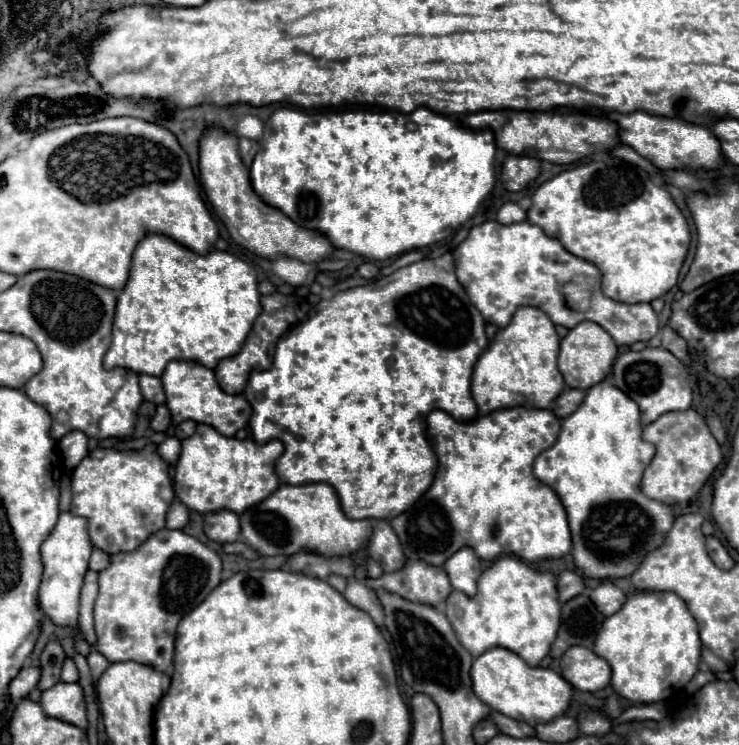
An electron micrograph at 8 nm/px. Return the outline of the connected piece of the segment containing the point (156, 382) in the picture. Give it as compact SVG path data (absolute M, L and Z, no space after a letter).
M142 373L142 375L140 375L140 391L142 391L142 397L144 397L146 401L152 401L152 403L156 403L156 405L160 405L160 403L166 401L160 377Z

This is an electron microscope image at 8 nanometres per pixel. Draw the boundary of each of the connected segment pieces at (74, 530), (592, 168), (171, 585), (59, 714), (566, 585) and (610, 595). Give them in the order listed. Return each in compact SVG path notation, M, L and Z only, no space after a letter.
M60 513L58 525L42 543L40 553L44 561L44 575L38 591L38 601L42 611L56 625L78 625L80 589L84 583L84 575L88 571L88 559L92 553L92 543L88 537L88 519L74 513Z
M616 157L572 167L542 183L532 195L528 221L544 229L548 237L558 239L572 255L594 263L602 271L604 295L620 303L650 303L668 293L678 281L690 247L688 223L664 185L638 165Z
M162 529L152 537L148 537L148 541L144 541L136 551L112 555L110 567L100 571L98 577L100 591L94 605L94 629L98 635L96 649L102 655L106 655L110 663L134 659L138 663L152 665L158 671L170 673L176 627L180 619L188 613L188 609L192 611L208 597L208 593L220 583L220 575L222 575L222 561L218 553L206 547L196 537L186 535L184 531Z
M56 683L54 687L42 691L40 705L48 717L88 729L86 699L80 683Z
M564 571L558 577L558 593L560 593L560 601L570 601L572 597L580 595L584 591L584 581L576 571Z
M608 581L600 583L596 589L592 589L590 597L592 597L592 603L596 605L596 609L600 609L600 613L604 617L616 613L626 601L626 595L622 593L622 589L618 589L616 585L612 585Z

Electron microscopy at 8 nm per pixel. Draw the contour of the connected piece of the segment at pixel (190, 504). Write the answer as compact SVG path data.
M198 425L194 435L182 441L182 451L174 467L174 491L176 497L192 511L210 513L228 509L242 513L244 509L264 501L278 485L274 463L282 455L284 445L280 441L268 441L258 445L250 439L234 439L216 433L210 425Z

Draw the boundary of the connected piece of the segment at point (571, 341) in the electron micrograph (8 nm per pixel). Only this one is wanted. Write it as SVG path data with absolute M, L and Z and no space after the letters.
M582 321L574 329L570 329L568 335L560 341L558 369L560 369L564 383L568 387L576 387L576 389L586 391L592 385L596 385L596 381L606 379L616 355L618 355L618 347L614 345L612 337L600 325L596 325L592 321Z

